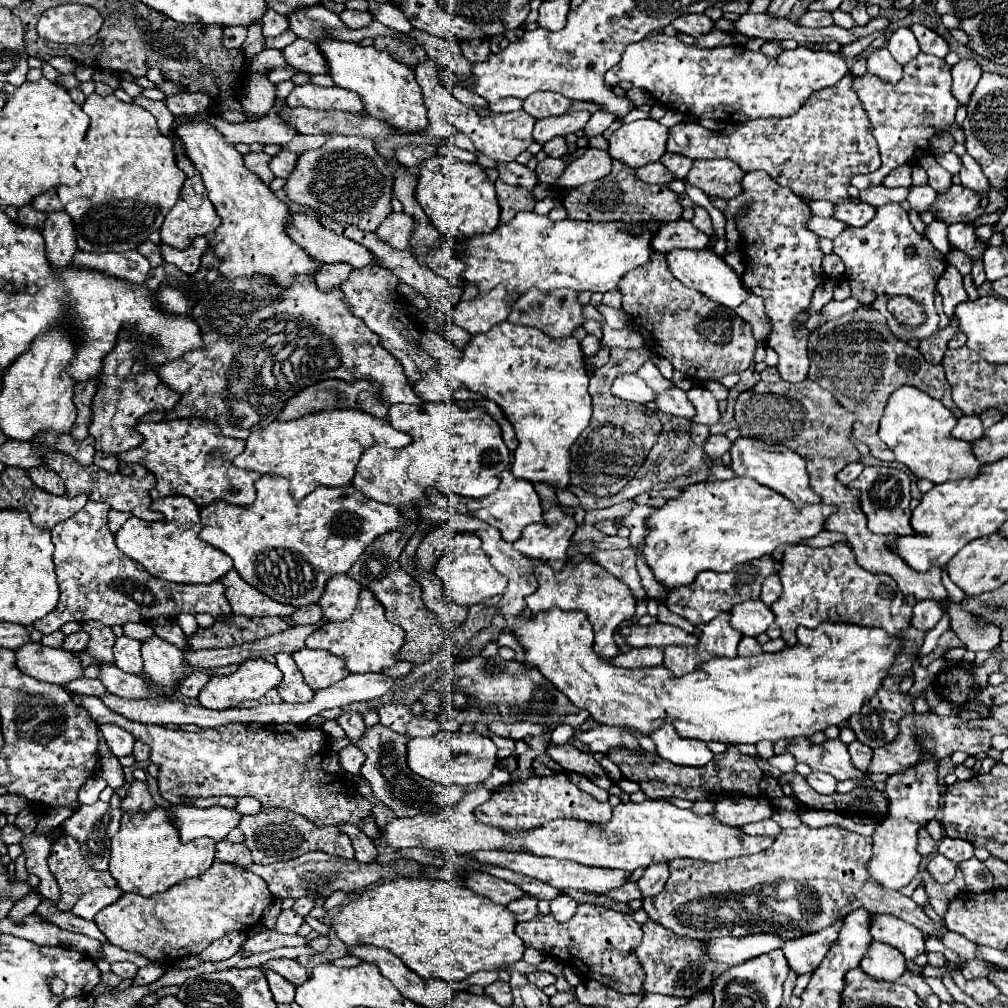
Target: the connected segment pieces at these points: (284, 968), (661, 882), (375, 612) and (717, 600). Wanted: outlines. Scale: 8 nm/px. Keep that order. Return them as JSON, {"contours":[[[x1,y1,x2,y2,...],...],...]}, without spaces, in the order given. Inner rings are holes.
{"contours":[[[271,959,271,961,267,961,261,967,271,969,275,973,283,975,293,985,301,985,301,983,307,981,307,971,305,971,305,967,297,959]],[[665,863,647,867,643,877,637,881,643,897,655,897,655,895,659,895,663,891,663,887,665,887,667,877,669,877,669,869,667,869]],[[369,589,361,591,357,609,347,621,325,623,305,639,305,645,309,649,325,649,341,657,351,673,369,673,393,667,399,661,397,655,403,643,405,643,405,631,399,625,393,625,385,619,385,609]],[[765,555,765,557,755,559,755,561,749,561,749,563,739,563,733,571,727,571,727,573,701,571,695,577,693,583,669,589,667,607,669,607,669,611,685,617,693,625,709,623,713,617,731,611,731,607,735,607,737,603,743,603,743,601,749,601,749,599,759,599,761,583,769,575,773,575,773,571,779,573,781,571,781,565,783,563,777,563,777,559,773,559,771,555]]]}

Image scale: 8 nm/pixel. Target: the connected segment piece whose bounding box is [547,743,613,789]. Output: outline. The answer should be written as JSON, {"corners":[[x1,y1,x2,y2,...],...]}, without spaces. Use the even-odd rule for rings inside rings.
{"corners":[[549,743,549,749,547,749,549,757,559,763,565,771,575,771,575,773,581,773,585,777,589,777,597,787,601,789,609,789,613,785,613,781,605,775,605,771,601,769,599,761,591,755,591,753,585,753,585,751,579,751,577,747,573,747,571,743,565,743,565,745,553,745]]}

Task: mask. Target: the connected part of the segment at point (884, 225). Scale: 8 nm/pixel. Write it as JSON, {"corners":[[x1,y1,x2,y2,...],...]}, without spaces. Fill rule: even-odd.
{"corners":[[887,203,877,209,877,215,873,221,869,221,863,227,857,229,845,229,835,241,833,241,833,253,839,255,845,263,845,275,843,279,849,283,853,297,859,301,861,307,873,307,883,317,887,317,887,325,893,331,895,337,901,341,911,339,927,339,937,331,939,325,939,313,935,309,935,291,937,281,947,269,945,255,941,255,927,235,919,235,911,221,909,213,899,203],[907,245,915,245,917,255,909,257,905,253],[895,295,911,295,915,301,919,301,925,307,927,321,917,329,905,329,901,327,887,311,887,301]]}

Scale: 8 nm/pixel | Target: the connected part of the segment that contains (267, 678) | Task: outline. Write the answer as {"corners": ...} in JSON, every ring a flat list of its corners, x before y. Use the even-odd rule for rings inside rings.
{"corners":[[265,659,245,661,231,675,213,675,199,693,199,701,207,709,229,709,243,701,261,699,269,689,277,687,283,673,275,663]]}

